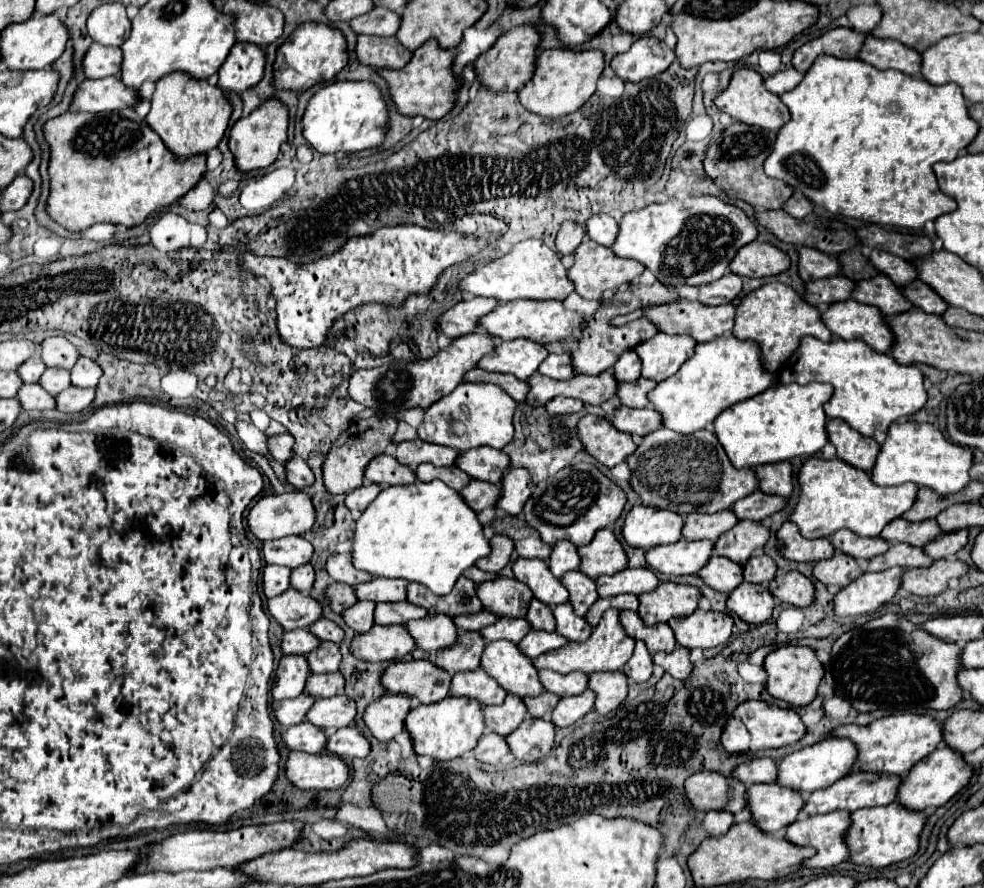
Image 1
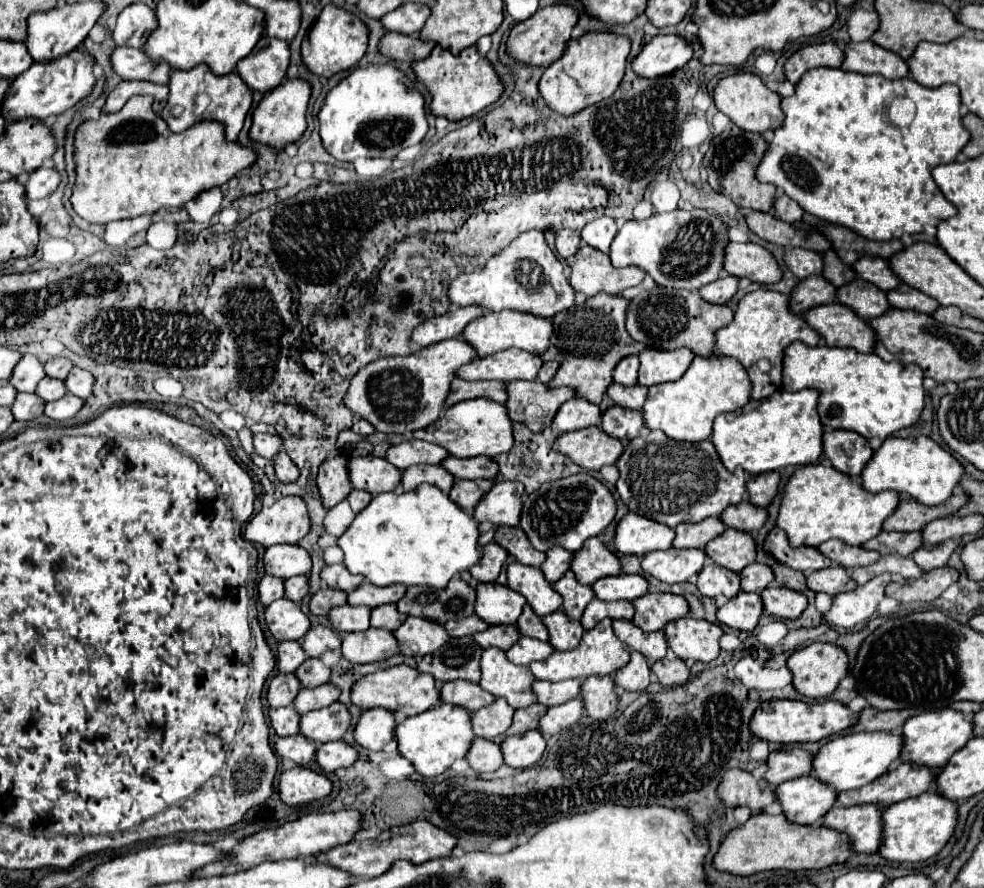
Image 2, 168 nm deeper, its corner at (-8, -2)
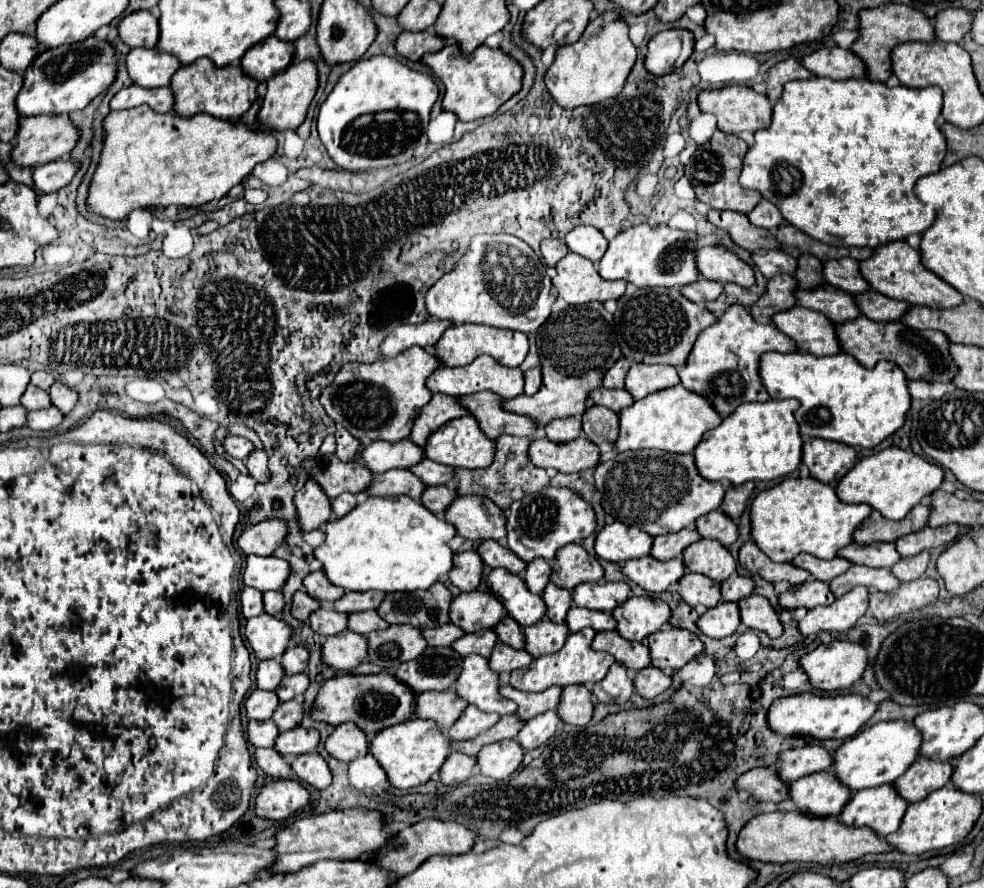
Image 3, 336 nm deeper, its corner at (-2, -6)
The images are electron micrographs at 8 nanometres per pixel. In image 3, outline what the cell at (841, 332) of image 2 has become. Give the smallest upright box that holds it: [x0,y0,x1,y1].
[771,305,841,355]

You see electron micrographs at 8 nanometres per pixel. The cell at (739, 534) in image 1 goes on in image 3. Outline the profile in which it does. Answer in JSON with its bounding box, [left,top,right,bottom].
[683,539,737,583]

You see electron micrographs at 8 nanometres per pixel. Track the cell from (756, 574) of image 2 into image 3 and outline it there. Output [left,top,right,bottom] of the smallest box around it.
[721,577,753,601]

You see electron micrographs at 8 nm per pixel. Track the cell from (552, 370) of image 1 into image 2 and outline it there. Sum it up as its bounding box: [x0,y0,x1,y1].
[537,361,561,383]

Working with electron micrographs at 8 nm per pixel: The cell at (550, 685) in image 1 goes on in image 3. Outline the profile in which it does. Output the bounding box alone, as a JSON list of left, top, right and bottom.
[499,685,561,721]

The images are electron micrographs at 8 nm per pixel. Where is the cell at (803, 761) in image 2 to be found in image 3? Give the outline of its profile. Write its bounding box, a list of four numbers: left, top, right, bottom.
[777,745,831,783]

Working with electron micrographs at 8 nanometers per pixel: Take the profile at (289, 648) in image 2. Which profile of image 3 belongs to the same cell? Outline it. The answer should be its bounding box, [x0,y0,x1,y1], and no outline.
[255,659,283,691]

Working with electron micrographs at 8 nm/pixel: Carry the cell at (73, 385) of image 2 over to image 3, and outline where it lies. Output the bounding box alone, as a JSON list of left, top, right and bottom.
[49,381,77,415]

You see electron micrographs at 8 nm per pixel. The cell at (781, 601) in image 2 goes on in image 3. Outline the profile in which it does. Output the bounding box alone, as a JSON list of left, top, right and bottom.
[737,595,783,639]

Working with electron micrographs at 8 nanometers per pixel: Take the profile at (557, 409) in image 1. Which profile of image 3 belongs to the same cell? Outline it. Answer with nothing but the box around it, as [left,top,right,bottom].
[545,417,581,443]

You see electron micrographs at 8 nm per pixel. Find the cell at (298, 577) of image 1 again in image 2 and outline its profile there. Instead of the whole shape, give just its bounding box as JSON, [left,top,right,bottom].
[285,575,309,603]

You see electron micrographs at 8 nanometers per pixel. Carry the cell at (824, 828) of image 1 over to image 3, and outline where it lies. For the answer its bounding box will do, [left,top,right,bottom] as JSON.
[839,785,909,837]

